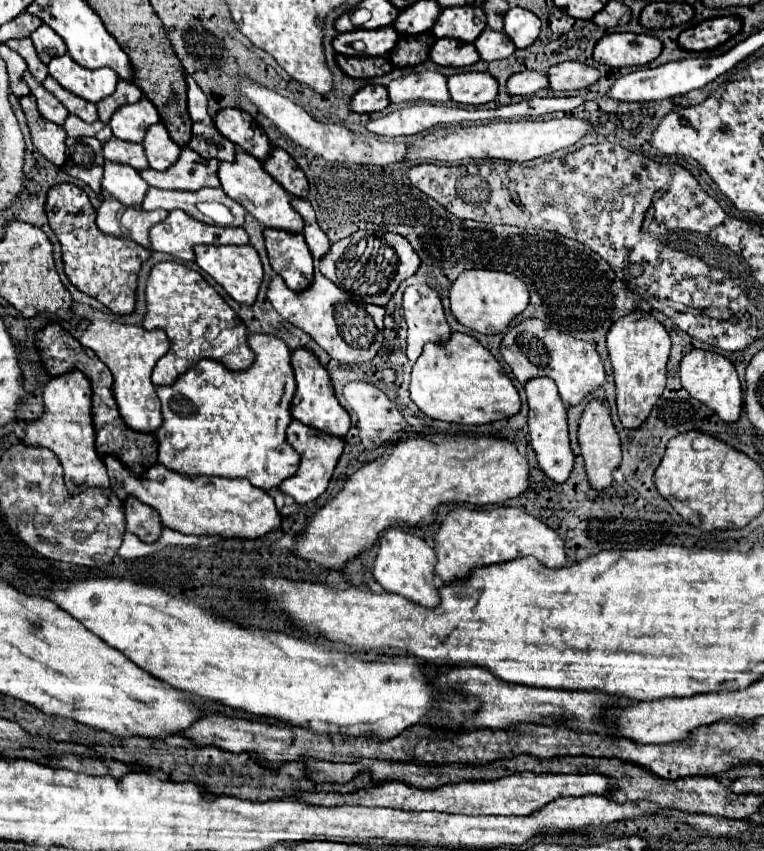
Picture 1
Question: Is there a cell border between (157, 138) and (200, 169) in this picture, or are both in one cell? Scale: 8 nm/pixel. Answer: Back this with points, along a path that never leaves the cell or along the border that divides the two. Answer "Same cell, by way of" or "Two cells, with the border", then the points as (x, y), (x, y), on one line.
Two cells, with the border (150, 168), (157, 171), (167, 170), (173, 163), (178, 161), (183, 147)

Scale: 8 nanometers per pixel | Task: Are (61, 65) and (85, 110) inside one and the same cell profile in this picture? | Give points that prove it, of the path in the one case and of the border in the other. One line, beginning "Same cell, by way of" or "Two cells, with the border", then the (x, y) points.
Two cells, with the border (49, 75), (68, 92), (72, 92), (72, 94), (96, 104)

